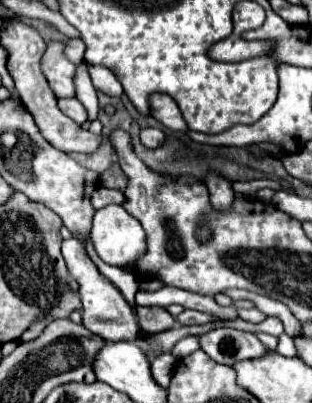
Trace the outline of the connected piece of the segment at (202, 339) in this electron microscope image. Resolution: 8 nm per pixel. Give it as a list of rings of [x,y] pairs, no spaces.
[[[217,327],[207,333],[197,335],[201,349],[217,363],[233,365],[233,361],[253,359],[267,351],[265,345],[253,335],[245,331],[237,331],[231,327]]]

